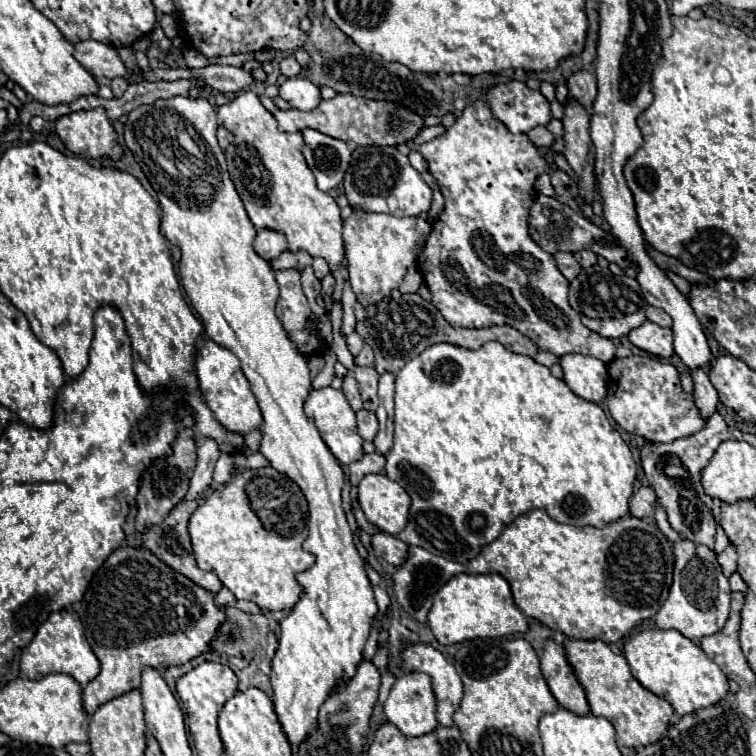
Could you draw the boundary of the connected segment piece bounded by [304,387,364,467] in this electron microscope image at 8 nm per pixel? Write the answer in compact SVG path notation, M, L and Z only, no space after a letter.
M324 387L324 389L318 389L318 391L310 391L308 399L306 399L306 405L304 405L304 411L308 415L308 419L314 419L316 427L320 429L322 433L322 439L324 443L330 447L330 451L334 453L334 457L346 467L354 461L360 461L364 451L362 451L362 443L364 439L358 435L358 429L356 429L356 415L354 411L350 409L344 393L340 389L332 389L332 387Z

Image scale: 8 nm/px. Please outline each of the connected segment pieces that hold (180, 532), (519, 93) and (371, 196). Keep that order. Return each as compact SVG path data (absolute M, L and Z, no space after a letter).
M180 501L172 511L170 515L164 519L162 525L154 525L150 527L144 535L142 535L142 545L146 549L150 549L160 561L164 561L168 567L172 567L174 571L186 575L190 581L198 583L202 589L210 591L212 595L216 595L220 589L222 589L222 581L218 579L216 573L206 573L206 571L200 571L198 565L196 565L196 559L194 559L194 553L192 553L192 545L190 545L190 535L188 535L188 519L190 515L194 513L194 509L200 505L200 501Z
M522 81L492 85L484 95L492 115L502 121L512 133L528 133L538 125L548 125L552 119L550 103L538 89L530 89Z
M356 147L344 177L344 195L352 209L368 213L390 213L394 217L420 215L430 209L432 189L424 183L422 175L410 165L408 157L396 147Z

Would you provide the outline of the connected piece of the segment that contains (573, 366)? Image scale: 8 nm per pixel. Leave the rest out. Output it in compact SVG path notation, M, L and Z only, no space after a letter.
M570 353L560 359L560 365L564 369L566 385L578 397L590 403L600 403L606 397L608 367L602 361L594 357Z

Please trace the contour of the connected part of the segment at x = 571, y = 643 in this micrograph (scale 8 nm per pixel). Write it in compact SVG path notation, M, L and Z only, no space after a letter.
M568 639L564 641L564 649L580 683L586 689L592 713L606 717L616 727L616 743L620 749L650 745L666 735L670 719L674 715L672 705L666 699L660 699L652 691L644 689L632 677L624 655L614 653L612 647L600 639Z

